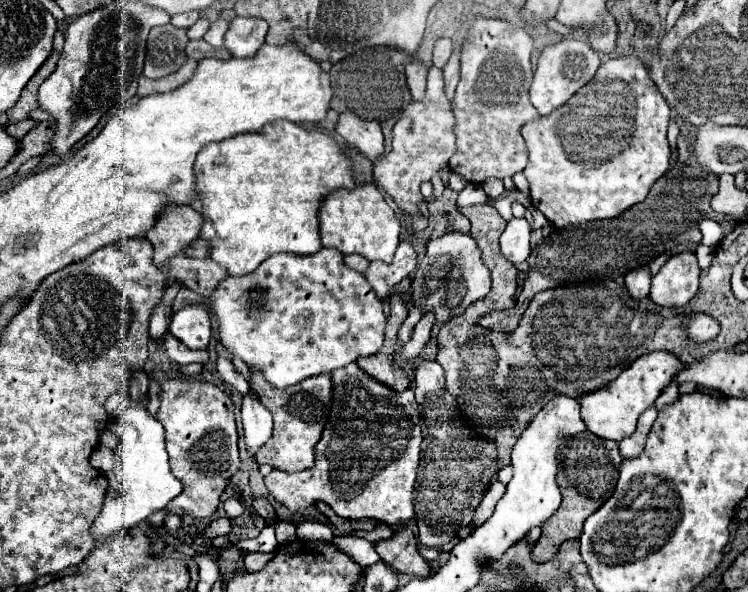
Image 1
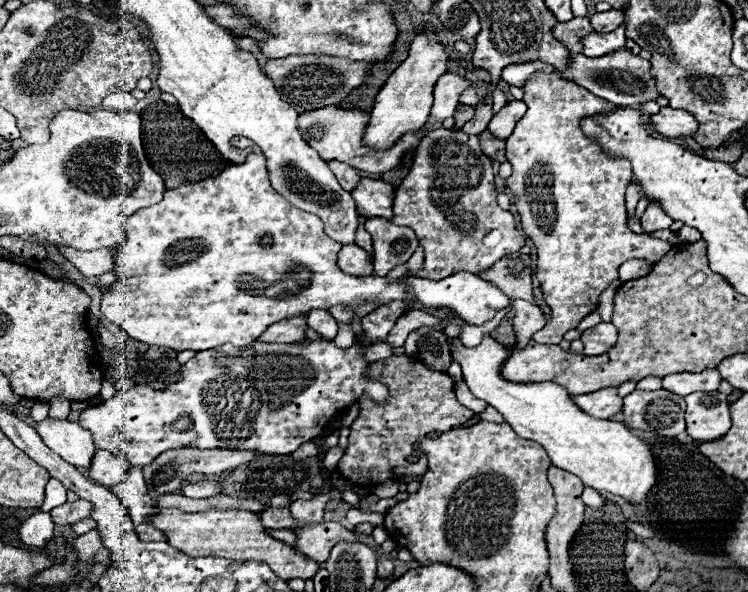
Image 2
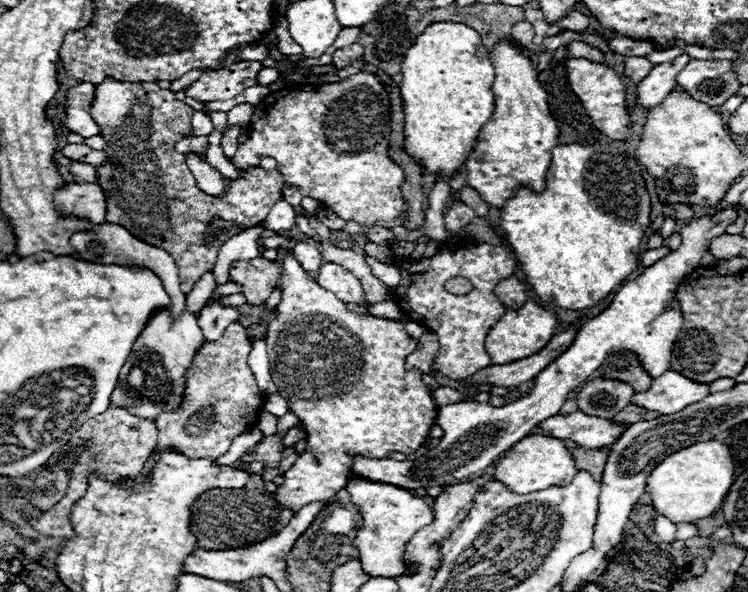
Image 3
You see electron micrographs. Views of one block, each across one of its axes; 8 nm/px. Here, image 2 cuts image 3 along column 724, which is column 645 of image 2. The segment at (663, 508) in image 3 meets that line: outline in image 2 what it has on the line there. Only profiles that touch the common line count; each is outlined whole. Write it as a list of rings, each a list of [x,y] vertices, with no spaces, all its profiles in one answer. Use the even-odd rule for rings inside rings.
[[[484,336],[476,348],[458,346],[458,348],[452,348],[450,352],[452,352],[452,360],[462,366],[464,382],[468,384],[472,394],[476,398],[488,402],[490,406],[494,406],[520,438],[534,440],[540,446],[544,446],[552,460],[552,466],[576,474],[584,482],[584,486],[590,486],[594,490],[606,490],[606,492],[622,496],[630,502],[642,502],[646,498],[646,494],[650,492],[650,488],[656,482],[654,460],[652,460],[650,448],[638,436],[634,436],[622,422],[594,418],[594,416],[582,412],[576,406],[576,402],[572,400],[572,396],[566,392],[566,388],[556,382],[510,382],[510,380],[502,378],[502,366],[506,362],[506,358],[512,354],[512,350],[506,348],[504,344],[496,342],[492,336]]]

